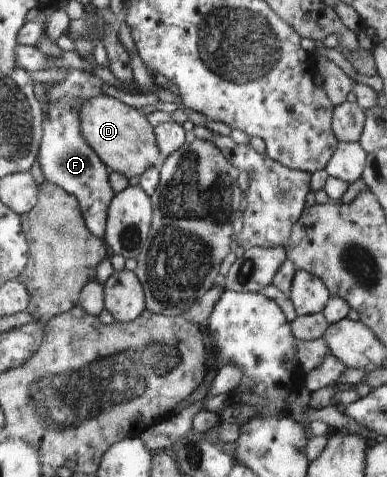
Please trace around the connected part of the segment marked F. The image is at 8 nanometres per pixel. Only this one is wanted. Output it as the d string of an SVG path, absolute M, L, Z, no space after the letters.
M71 92L56 101L49 101L47 111L43 112L42 136L36 160L47 183L59 185L59 188L78 198L85 216L86 227L94 232L96 237L104 239L109 204L115 192L110 184L108 168L82 135L78 115L81 108L80 102L81 99Z

